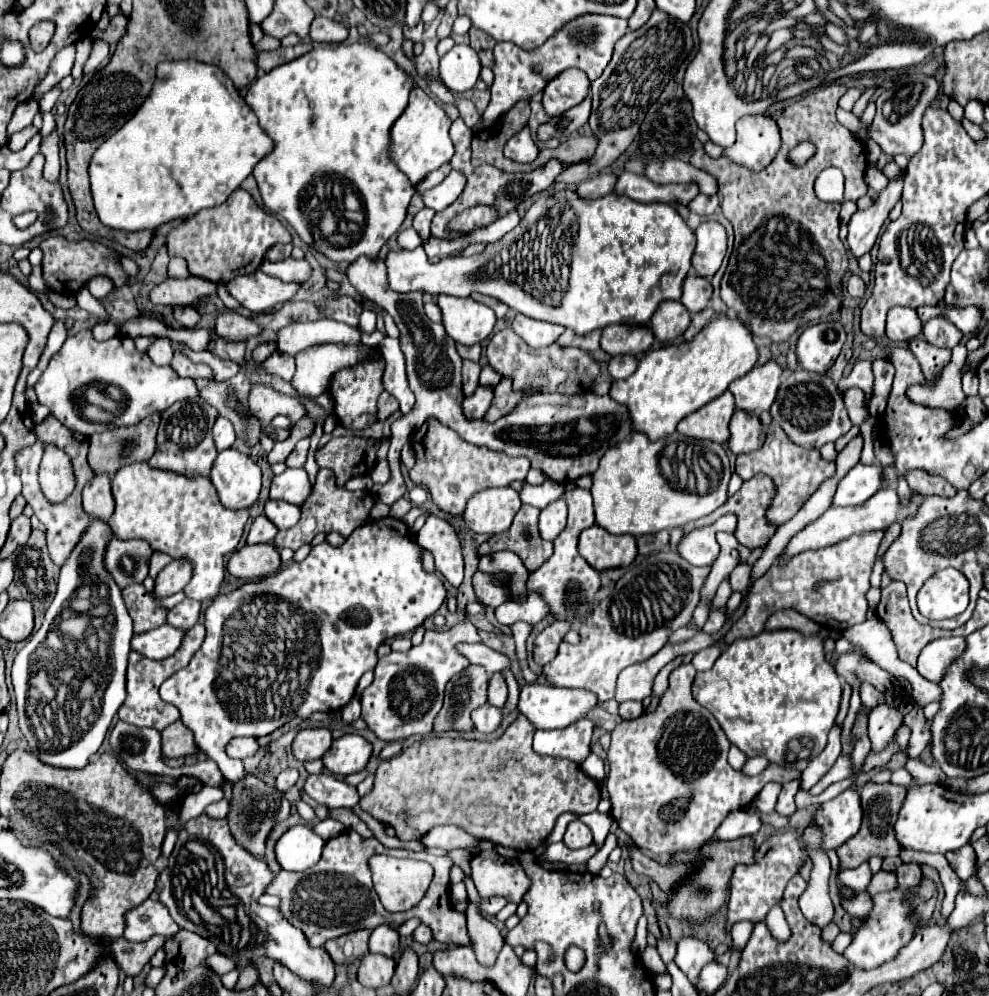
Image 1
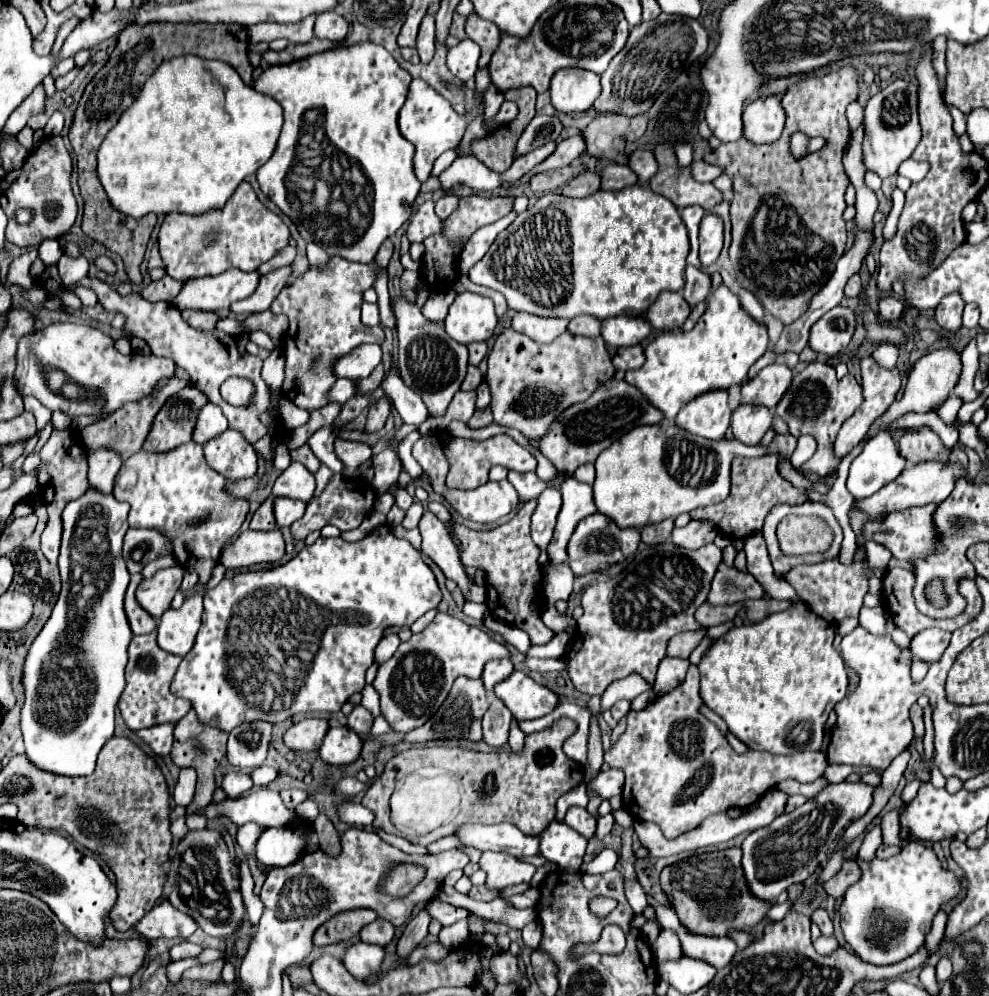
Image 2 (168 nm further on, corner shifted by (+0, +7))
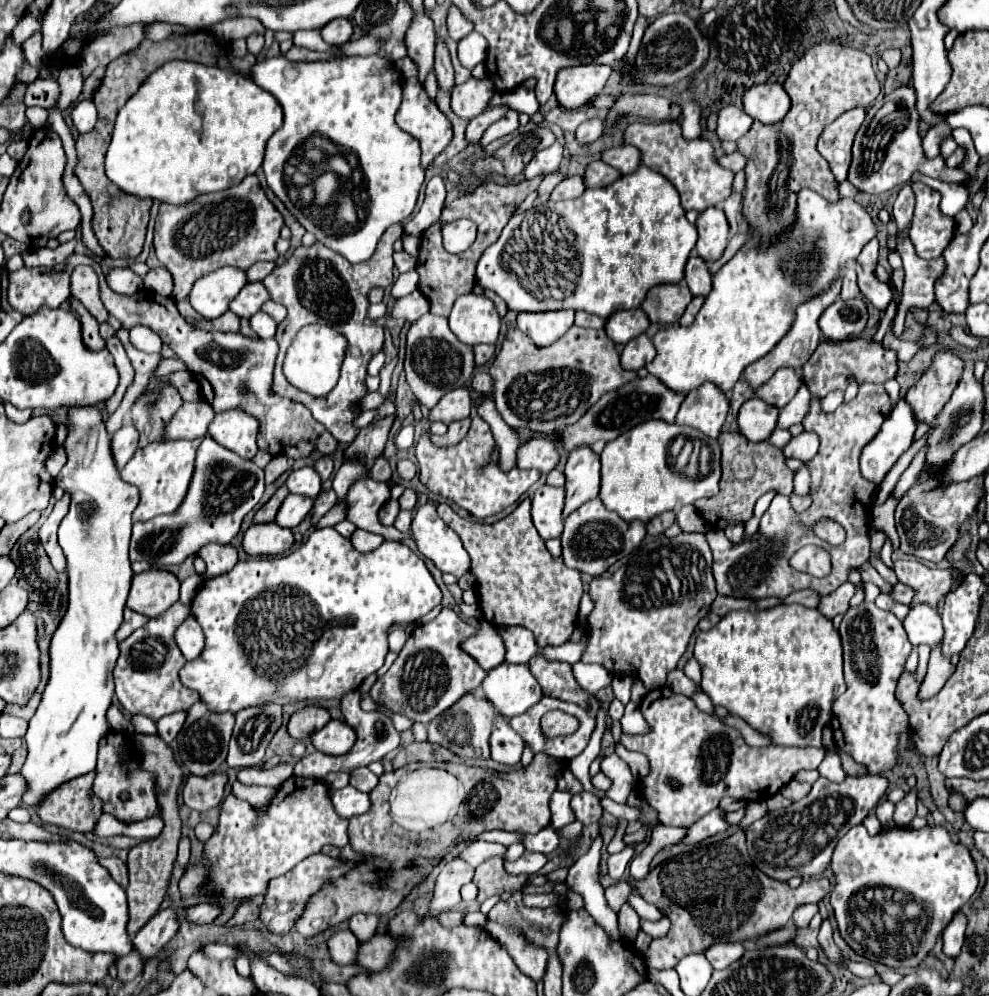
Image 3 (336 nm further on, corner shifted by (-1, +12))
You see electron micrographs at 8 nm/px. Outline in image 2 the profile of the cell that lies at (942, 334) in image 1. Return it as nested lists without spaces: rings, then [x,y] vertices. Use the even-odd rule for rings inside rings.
[[[950,293],[946,295],[938,307],[936,307],[936,321],[942,329],[956,333],[962,327],[962,311],[964,311],[964,299],[960,297],[960,293]]]

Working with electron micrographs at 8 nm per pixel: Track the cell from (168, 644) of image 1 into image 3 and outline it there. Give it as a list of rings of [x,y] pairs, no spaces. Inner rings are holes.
[[[189,614],[189,618],[177,628],[175,642],[177,642],[179,650],[183,652],[183,656],[187,660],[193,660],[201,654],[201,650],[203,650],[203,632],[201,632],[201,626],[195,622],[193,614]]]

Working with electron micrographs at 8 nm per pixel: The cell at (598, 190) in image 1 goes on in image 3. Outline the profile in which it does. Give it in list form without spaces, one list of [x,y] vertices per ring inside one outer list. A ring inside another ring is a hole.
[[[567,176],[565,180],[561,180],[555,190],[551,192],[551,200],[567,200],[567,198],[577,198],[583,190],[585,190],[585,182],[583,176]]]

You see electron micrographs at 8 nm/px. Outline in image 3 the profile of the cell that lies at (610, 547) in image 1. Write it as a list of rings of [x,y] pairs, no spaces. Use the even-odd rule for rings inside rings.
[[[599,498],[585,502],[579,510],[567,516],[565,530],[561,534],[563,542],[563,562],[569,568],[587,572],[591,576],[603,574],[609,566],[613,566],[617,560],[627,556],[631,550],[639,546],[639,542],[645,538],[645,524],[639,520],[625,522],[615,512],[609,512]]]

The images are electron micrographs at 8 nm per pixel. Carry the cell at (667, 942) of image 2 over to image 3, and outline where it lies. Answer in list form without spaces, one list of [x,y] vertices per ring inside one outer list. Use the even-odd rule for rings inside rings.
[[[663,918],[663,920],[659,920],[659,922],[641,920],[641,928],[643,928],[643,932],[647,932],[647,934],[653,936],[653,938],[661,938],[661,936],[665,936],[665,934],[669,932],[669,920],[667,920],[667,918]]]

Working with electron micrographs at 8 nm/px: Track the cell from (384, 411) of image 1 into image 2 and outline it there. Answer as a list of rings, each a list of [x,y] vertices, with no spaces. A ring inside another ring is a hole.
[[[380,399],[376,405],[370,407],[368,411],[368,421],[366,421],[366,431],[372,433],[372,431],[380,431],[384,425],[386,425],[386,419],[390,415],[390,403],[386,399]]]

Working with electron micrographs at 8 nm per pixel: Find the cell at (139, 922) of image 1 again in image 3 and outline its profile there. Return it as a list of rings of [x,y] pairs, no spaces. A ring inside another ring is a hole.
[[[197,904],[197,906],[189,906],[183,910],[185,918],[195,924],[209,924],[219,916],[219,912],[221,908],[215,908],[213,904]]]

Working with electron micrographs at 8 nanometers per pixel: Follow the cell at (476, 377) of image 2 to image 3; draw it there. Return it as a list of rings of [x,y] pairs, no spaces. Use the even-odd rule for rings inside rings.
[[[477,372],[473,376],[473,382],[471,382],[473,390],[479,392],[479,394],[485,394],[485,396],[491,396],[491,390],[493,390],[493,382],[491,382],[491,376],[485,374],[485,372]]]

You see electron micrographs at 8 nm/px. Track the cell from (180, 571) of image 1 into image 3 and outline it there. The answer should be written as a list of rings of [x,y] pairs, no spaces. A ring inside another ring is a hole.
[[[147,570],[133,576],[127,608],[137,610],[149,618],[163,614],[179,600],[179,580],[169,570]]]

